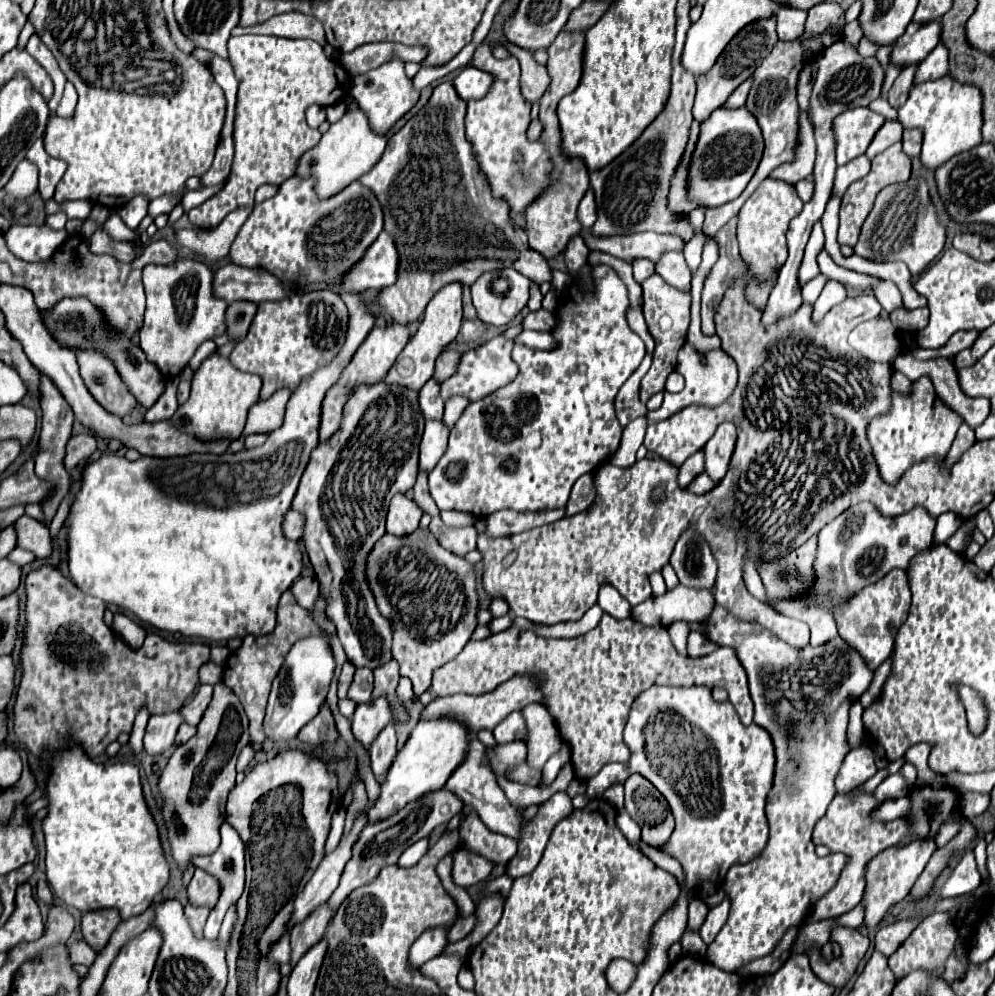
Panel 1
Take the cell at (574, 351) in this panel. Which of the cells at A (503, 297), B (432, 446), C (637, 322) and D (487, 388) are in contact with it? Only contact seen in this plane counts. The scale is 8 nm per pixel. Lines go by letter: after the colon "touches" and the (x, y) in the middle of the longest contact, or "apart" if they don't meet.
A: apart
B: touches (444, 453)
C: touches (635, 331)
D: touches (506, 383)

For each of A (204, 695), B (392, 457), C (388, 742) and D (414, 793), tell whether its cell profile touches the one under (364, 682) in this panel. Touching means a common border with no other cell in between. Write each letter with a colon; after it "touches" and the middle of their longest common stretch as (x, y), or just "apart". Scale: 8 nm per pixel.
A: apart
B: touches (366, 666)
C: apart
D: apart

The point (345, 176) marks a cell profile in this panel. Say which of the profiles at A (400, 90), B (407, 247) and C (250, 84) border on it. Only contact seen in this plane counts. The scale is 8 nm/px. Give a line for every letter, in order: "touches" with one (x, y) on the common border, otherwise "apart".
A: touches (365, 116)
B: touches (376, 163)
C: touches (303, 153)

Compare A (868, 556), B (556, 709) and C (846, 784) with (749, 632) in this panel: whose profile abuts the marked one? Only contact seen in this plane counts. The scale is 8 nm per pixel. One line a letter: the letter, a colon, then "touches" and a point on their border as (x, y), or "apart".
A: touches (823, 643)
B: touches (747, 678)
C: touches (838, 769)

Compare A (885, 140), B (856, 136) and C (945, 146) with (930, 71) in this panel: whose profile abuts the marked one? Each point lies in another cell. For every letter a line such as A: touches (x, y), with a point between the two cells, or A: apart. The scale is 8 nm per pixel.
A: apart
B: apart
C: touches (930, 80)

